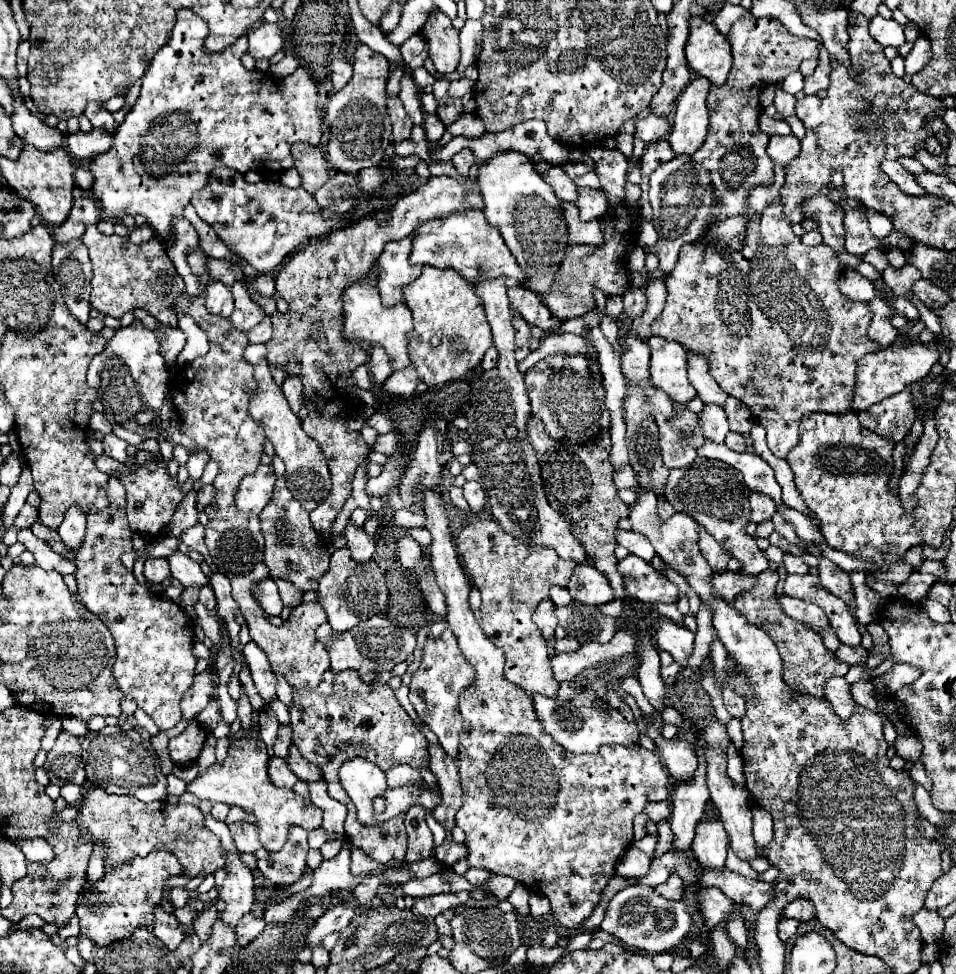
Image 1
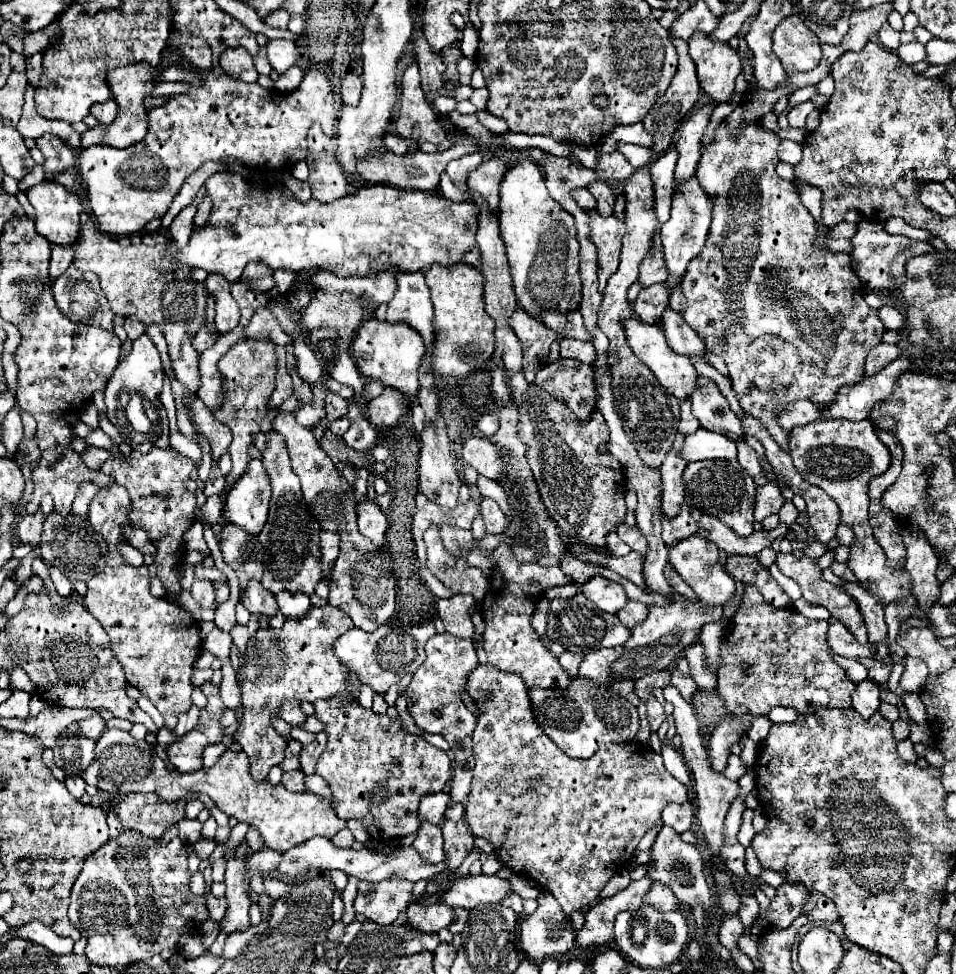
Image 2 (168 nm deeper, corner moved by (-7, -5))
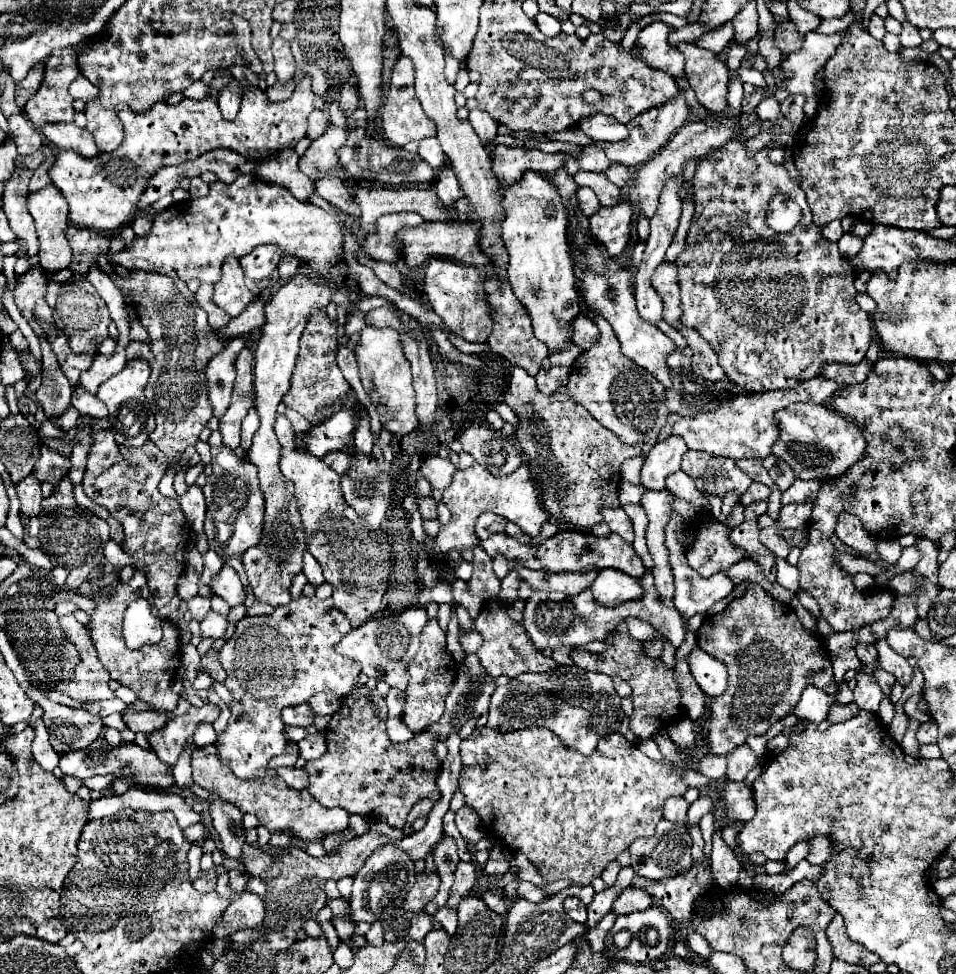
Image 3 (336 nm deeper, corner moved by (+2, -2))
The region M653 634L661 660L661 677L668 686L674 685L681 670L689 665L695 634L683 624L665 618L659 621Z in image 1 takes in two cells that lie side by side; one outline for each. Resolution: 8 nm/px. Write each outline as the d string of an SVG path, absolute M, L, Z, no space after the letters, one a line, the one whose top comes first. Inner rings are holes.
M661 619L653 630L654 644L658 651L666 651L684 668L689 665L690 655L694 651L695 634L683 624Z
M659 651L661 660L661 677L664 682L669 685L674 685L677 682L681 670L684 668L680 663L666 651Z

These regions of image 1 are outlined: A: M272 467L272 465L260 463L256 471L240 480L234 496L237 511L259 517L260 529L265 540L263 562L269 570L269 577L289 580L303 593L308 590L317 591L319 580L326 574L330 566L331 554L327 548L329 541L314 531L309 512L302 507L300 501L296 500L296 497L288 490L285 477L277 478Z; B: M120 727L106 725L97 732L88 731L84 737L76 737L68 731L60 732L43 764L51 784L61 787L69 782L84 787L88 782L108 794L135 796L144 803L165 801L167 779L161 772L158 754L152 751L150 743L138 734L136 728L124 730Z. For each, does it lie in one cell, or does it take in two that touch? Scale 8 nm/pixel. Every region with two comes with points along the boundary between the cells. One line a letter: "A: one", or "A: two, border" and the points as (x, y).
A: two, border (277, 478), (274, 482), (270, 499), (261, 509), (259, 516)
B: two, border (81, 737), (80, 754), (87, 781)

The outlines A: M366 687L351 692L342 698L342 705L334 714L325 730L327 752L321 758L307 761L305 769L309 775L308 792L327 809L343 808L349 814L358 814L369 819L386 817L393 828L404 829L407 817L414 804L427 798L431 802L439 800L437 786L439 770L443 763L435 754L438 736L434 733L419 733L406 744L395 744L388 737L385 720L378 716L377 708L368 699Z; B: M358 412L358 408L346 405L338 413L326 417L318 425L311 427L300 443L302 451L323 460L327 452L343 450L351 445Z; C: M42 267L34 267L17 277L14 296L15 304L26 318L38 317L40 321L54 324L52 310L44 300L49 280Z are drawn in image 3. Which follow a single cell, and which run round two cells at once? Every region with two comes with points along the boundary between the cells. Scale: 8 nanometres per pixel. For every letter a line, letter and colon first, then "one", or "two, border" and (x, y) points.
A: one
B: one
C: one

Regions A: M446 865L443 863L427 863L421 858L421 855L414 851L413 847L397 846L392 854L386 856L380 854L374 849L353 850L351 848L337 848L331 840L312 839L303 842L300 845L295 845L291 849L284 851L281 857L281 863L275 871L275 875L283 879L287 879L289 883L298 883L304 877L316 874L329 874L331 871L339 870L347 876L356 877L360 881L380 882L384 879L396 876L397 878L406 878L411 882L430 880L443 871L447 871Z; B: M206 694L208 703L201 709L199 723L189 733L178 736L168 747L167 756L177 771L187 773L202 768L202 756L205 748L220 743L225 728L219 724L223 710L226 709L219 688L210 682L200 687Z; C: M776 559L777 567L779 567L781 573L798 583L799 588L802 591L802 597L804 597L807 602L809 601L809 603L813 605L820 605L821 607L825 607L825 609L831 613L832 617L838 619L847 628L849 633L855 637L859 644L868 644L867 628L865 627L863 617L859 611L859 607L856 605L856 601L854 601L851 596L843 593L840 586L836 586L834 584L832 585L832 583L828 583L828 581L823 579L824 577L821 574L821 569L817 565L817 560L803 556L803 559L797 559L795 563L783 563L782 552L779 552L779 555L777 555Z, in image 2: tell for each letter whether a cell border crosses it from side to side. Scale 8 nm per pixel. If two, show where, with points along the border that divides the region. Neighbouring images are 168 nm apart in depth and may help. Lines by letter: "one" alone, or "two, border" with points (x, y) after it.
A: one
B: one
C: one

